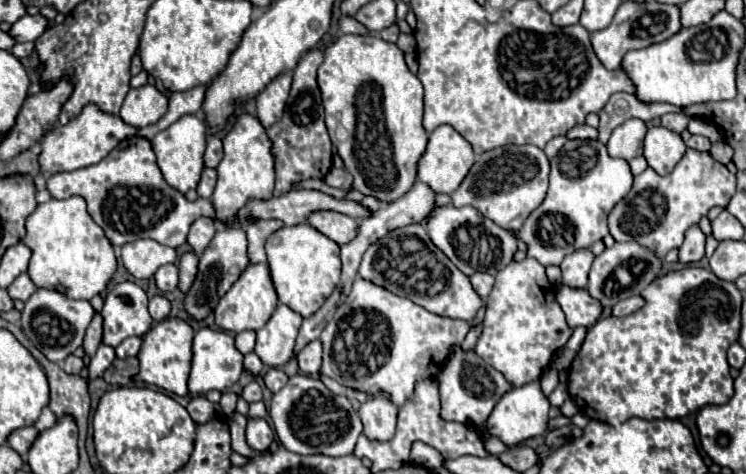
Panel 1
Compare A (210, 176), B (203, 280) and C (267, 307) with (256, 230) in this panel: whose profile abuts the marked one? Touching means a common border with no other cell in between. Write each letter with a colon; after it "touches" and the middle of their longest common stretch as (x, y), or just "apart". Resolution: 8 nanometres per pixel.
A: apart
B: touches (247, 245)
C: touches (257, 262)

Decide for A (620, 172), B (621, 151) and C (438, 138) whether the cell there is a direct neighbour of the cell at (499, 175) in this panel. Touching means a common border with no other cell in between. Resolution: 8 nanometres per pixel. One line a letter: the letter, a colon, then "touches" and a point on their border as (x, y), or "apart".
A: touches (542, 199)
B: apart
C: touches (466, 175)

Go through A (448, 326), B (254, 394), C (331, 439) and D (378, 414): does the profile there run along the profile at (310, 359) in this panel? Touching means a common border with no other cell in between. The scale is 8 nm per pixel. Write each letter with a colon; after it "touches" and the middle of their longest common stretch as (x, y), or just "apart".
A: touches (321, 355)
B: apart
C: touches (309, 374)
D: apart

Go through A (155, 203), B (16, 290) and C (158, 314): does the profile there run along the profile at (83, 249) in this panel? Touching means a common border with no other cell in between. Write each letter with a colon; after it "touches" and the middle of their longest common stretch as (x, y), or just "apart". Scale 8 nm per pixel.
A: touches (90, 216)
B: touches (32, 279)
C: apart

